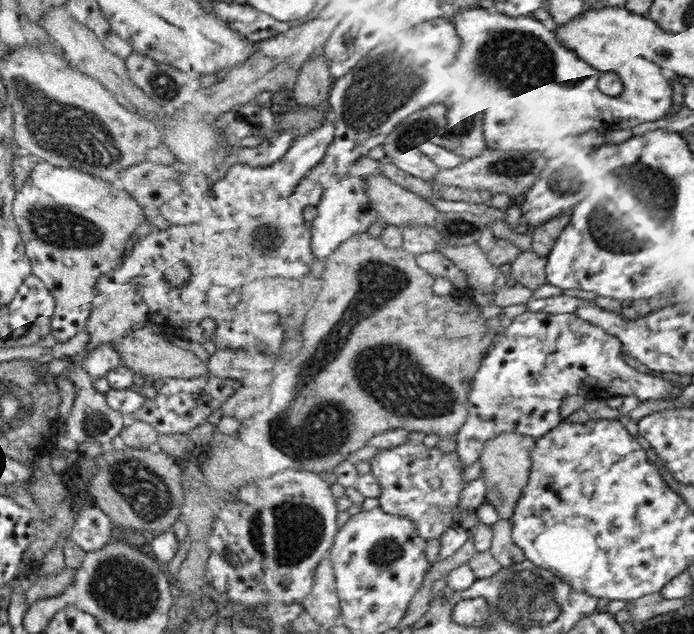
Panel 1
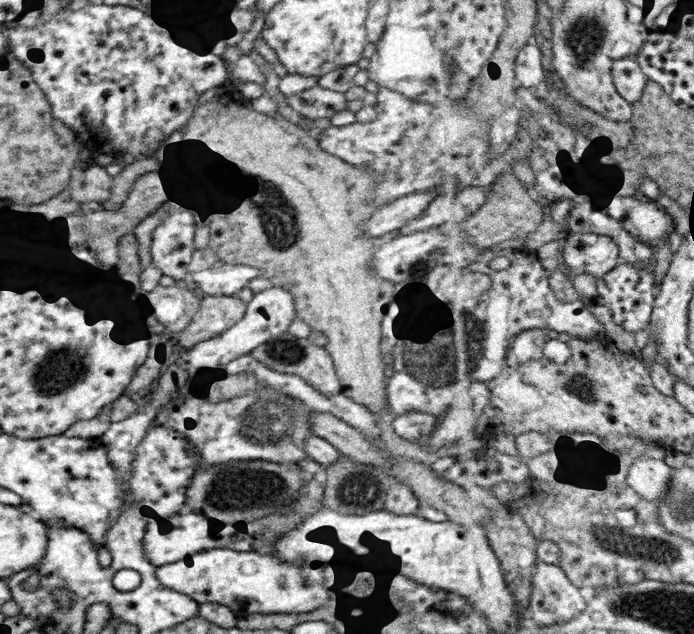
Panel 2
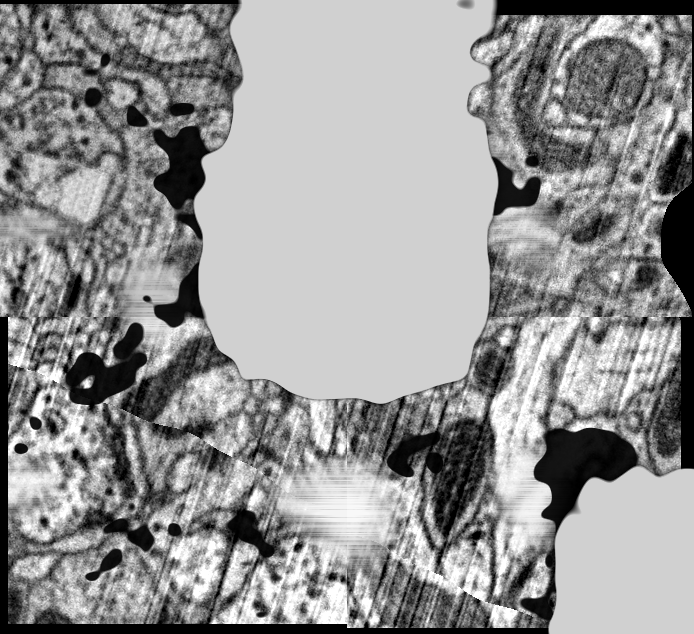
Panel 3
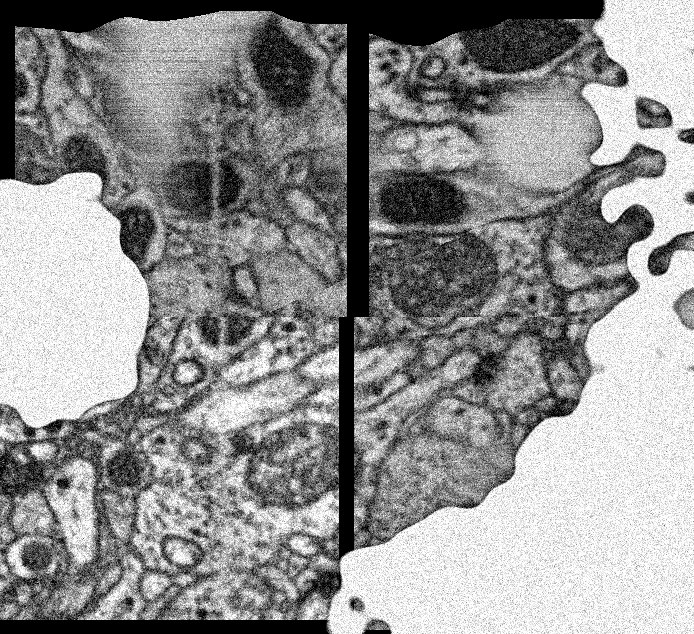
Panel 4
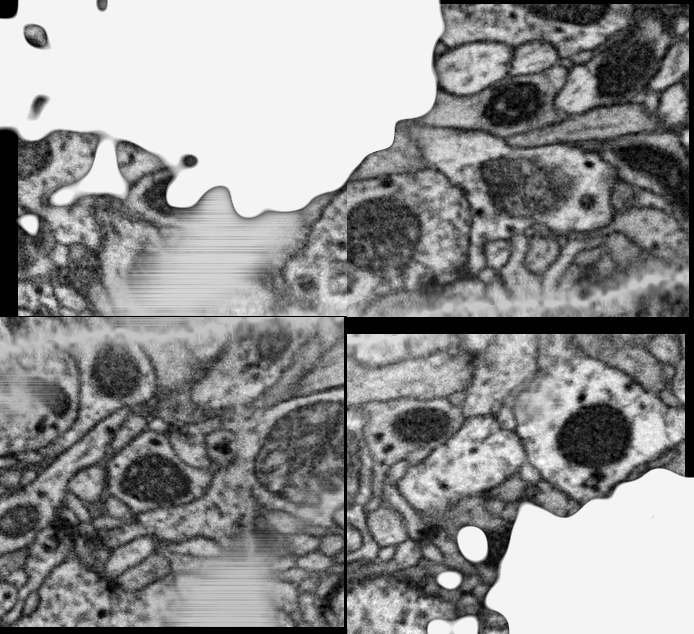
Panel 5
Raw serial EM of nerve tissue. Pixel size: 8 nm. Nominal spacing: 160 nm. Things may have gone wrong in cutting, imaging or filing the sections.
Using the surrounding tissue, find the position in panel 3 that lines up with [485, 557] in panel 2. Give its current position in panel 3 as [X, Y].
[593, 287]

